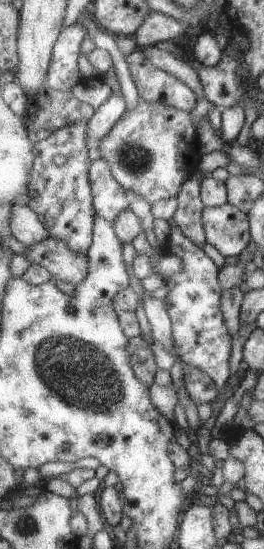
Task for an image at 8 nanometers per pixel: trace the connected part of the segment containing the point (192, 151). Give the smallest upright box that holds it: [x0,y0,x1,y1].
[102,98,202,205]

